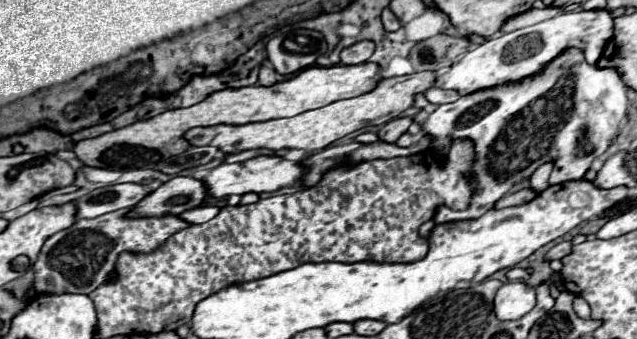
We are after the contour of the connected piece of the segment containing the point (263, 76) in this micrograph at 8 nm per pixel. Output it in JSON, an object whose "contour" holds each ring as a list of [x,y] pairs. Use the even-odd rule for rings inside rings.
{"contour":[[[264,60],[262,68],[260,68],[260,74],[258,74],[258,84],[262,84],[262,86],[272,86],[272,84],[276,84],[276,82],[280,82],[280,80],[282,80],[282,76],[280,76],[278,72],[274,72],[274,68],[270,66],[268,60]]]}

